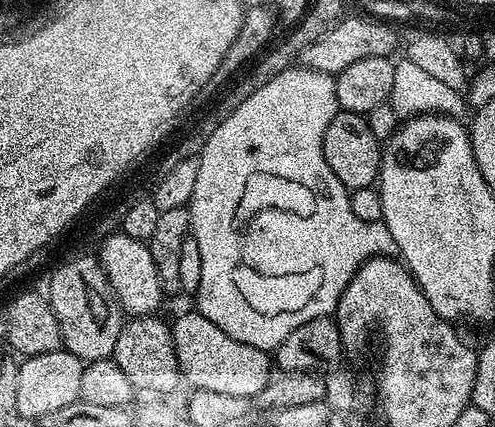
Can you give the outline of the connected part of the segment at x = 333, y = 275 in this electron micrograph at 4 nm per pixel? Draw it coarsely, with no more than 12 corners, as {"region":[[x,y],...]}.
{"region":[[284,69],[204,141],[195,312],[274,351],[327,317],[383,221],[324,136]]}

